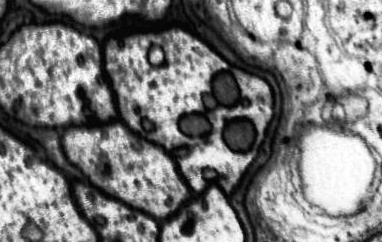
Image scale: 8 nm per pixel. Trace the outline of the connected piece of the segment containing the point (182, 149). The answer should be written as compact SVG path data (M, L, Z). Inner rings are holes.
M169 27L159 33L133 33L121 41L109 39L105 43L103 53L105 53L105 73L115 91L117 111L121 121L133 133L139 133L147 141L153 141L155 145L167 149L167 153L173 155L183 179L191 185L193 191L203 193L207 185L219 185L225 195L231 195L241 183L241 177L245 175L247 167L255 161L257 151L255 149L233 151L223 139L223 129L227 121L249 119L251 125L259 125L257 139L263 139L263 133L267 131L267 125L273 119L273 91L269 83L243 69L237 67L233 69L207 43L203 43L199 37L181 27ZM153 45L159 45L165 53L165 63L159 67L153 67L147 59L147 53ZM223 71L231 71L237 81L243 103L241 109L205 105L205 97L213 93L211 87L213 77ZM191 113L207 115L207 121L213 127L209 135L191 137L179 129L179 119Z

